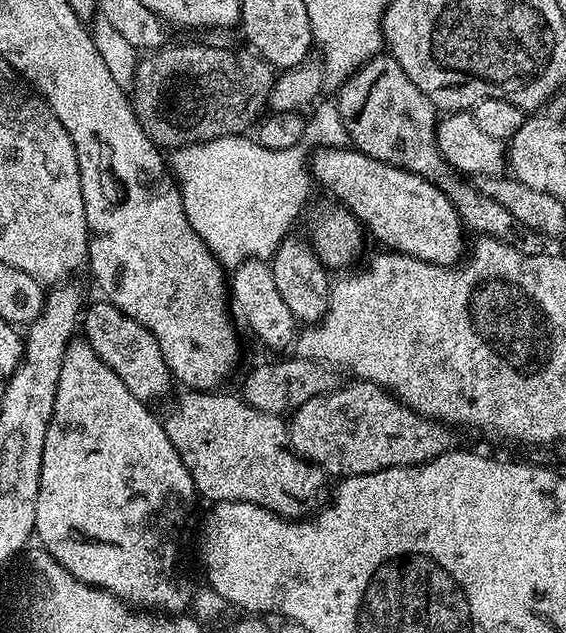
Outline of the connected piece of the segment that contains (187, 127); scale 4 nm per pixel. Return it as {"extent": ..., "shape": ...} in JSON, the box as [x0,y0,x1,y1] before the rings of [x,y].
{"extent":[135,43,277,148],"shape":[[[179,43],[176,47],[164,45],[144,54],[135,70],[135,116],[149,138],[164,148],[187,147],[222,135],[244,134],[248,130],[246,127],[264,114],[271,98],[271,86],[275,84],[277,75],[265,60],[246,50],[235,51],[231,47],[213,47],[203,43]]]}

